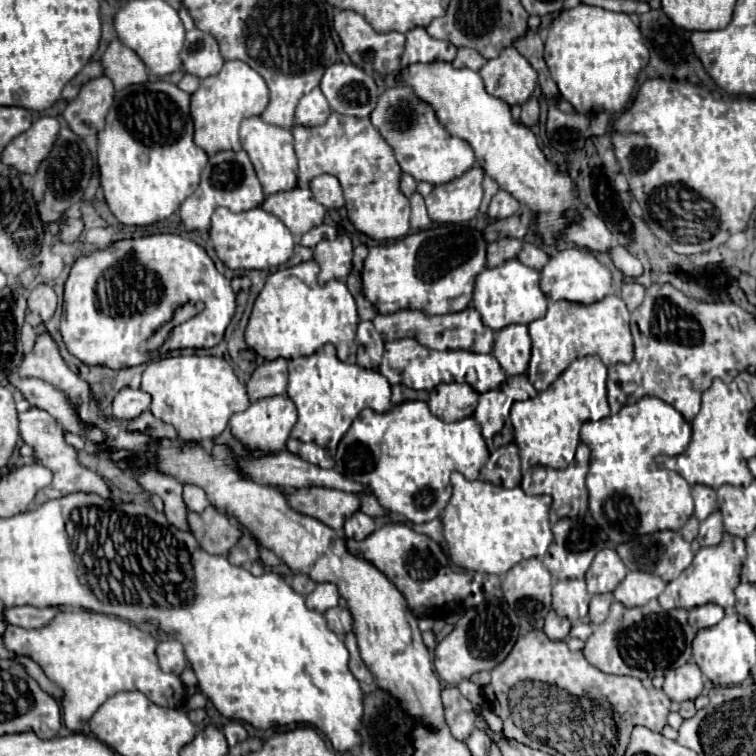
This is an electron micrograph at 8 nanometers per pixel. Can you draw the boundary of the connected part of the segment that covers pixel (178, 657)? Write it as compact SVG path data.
M178 640L158 642L156 656L158 656L158 664L160 664L160 668L164 672L182 674L184 666L186 666L186 656L184 656L184 648L182 648L182 644Z

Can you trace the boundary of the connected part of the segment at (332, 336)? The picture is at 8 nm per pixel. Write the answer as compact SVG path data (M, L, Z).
M308 260L268 276L266 286L254 302L246 326L246 344L264 360L292 360L308 356L328 342L336 346L338 358L342 362L348 358L358 328L354 326L354 322L358 324L358 316L354 318L354 298L348 292L346 284L340 280L332 280L320 286L316 280L318 272L318 264L314 260Z

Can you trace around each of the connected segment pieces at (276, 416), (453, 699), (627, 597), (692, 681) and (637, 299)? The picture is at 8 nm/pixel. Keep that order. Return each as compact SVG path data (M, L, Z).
M272 396L262 398L260 402L250 404L248 410L238 412L230 418L230 430L236 440L240 440L248 450L262 450L262 452L280 452L286 448L286 440L290 430L296 424L296 406L286 396Z
M448 686L442 690L442 704L452 736L466 740L468 734L474 730L474 722L476 722L476 712L472 702L466 700L458 688Z
M628 572L624 582L614 590L614 598L624 606L644 606L652 598L658 598L668 582L648 572Z
M688 662L682 668L668 672L662 688L670 700L684 702L684 700L696 700L704 688L704 682L698 666L694 662Z
M630 282L630 284L624 284L624 286L622 286L620 298L626 302L628 310L632 312L632 310L636 310L636 308L642 304L644 292L646 292L644 286L640 286L640 284L636 284L636 282Z

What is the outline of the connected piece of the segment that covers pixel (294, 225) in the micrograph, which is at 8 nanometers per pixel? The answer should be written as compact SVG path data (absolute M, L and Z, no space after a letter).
M292 188L286 192L270 194L262 208L284 222L284 226L298 238L310 228L324 222L326 208L318 204L308 188Z

